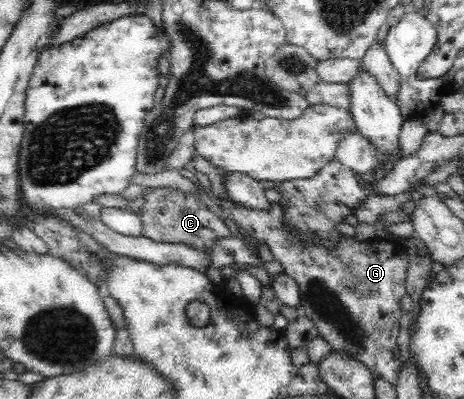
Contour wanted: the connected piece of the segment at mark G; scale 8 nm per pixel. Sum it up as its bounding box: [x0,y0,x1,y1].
[206,190,408,383]

